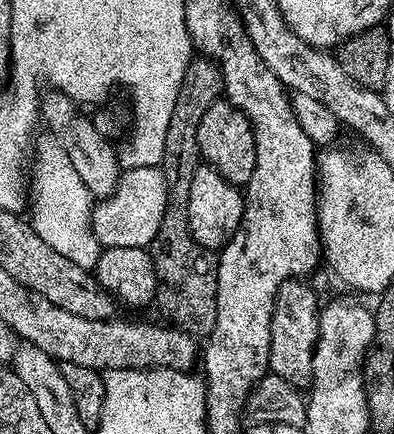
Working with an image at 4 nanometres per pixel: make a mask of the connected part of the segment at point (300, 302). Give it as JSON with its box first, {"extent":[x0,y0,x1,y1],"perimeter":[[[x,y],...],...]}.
{"extent":[269,278,321,389],"perimeter":[[[302,278],[285,280],[273,305],[269,371],[300,389],[306,388],[311,381],[313,353],[319,336],[320,310],[321,302],[315,296],[314,289]]]}

